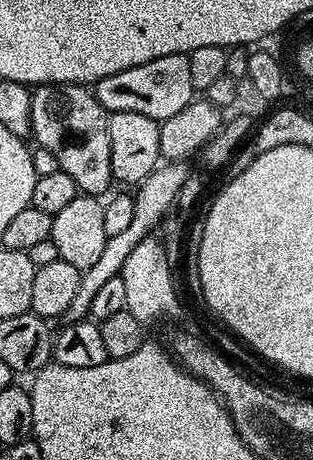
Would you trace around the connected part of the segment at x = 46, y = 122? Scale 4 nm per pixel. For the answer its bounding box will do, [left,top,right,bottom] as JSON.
[30,85,115,195]

